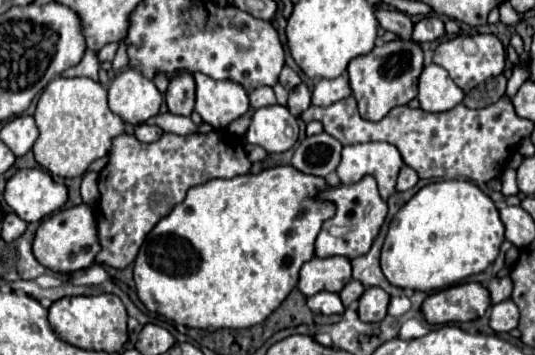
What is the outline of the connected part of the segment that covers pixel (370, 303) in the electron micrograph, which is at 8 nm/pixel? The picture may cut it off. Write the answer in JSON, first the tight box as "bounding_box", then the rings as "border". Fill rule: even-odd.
{"bounding_box":[359,288,389,322],"border":[[[367,288],[359,298],[359,318],[363,322],[381,322],[387,316],[389,294],[381,288]]]}

